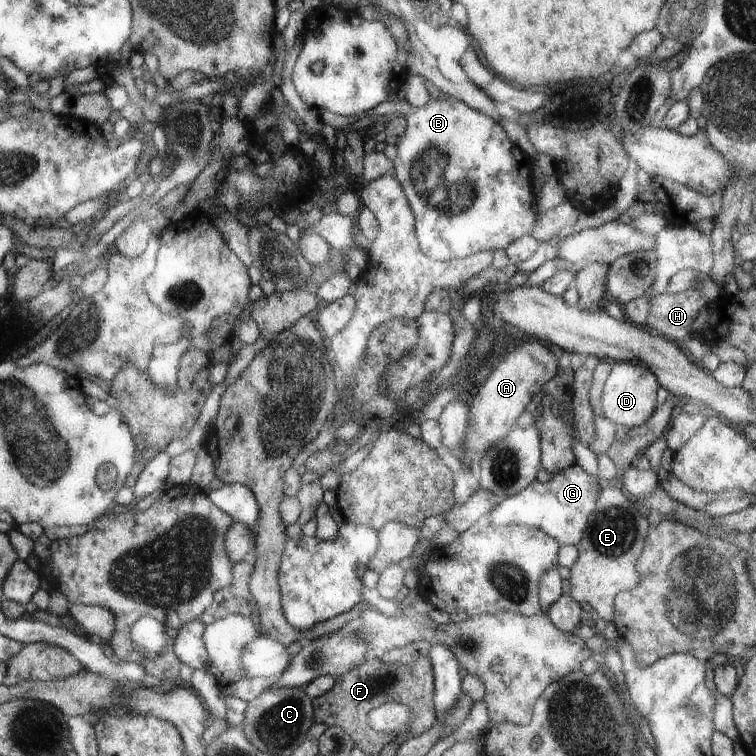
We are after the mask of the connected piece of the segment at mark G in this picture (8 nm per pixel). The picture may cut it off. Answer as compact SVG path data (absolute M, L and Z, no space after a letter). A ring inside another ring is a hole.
M577 464L556 472L546 482L533 480L513 496L499 500L487 513L492 526L519 524L537 528L557 545L575 546L597 501L602 484L594 475L583 472Z

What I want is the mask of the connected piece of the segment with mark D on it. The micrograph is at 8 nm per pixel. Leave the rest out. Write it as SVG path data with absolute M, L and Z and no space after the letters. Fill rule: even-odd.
M618 362L613 365L605 384L603 392L600 395L601 412L610 424L615 423L617 426L625 428L634 428L640 426L653 414L656 403L656 392L659 386L655 374L645 368L643 364L630 362Z

